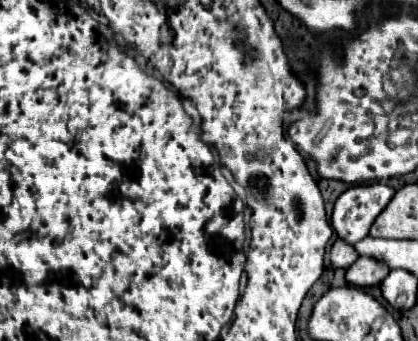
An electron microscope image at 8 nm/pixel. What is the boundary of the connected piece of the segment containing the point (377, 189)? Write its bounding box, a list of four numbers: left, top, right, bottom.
[332,182,394,244]

